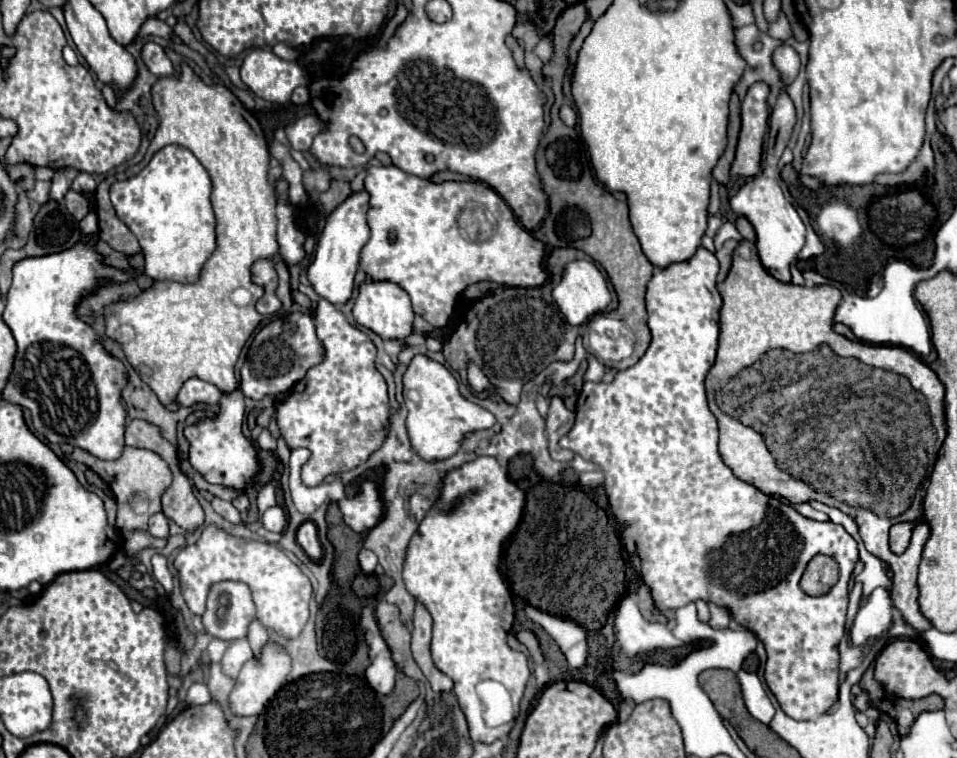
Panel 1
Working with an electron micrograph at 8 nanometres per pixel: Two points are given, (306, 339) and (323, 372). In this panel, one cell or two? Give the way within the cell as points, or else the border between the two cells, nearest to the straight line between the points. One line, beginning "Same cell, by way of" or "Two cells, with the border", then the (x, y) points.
Two cells, with the border (304, 377), (310, 367), (314, 367), (314, 365), (318, 365), (318, 363), (324, 360), (324, 348), (316, 335), (315, 322)

